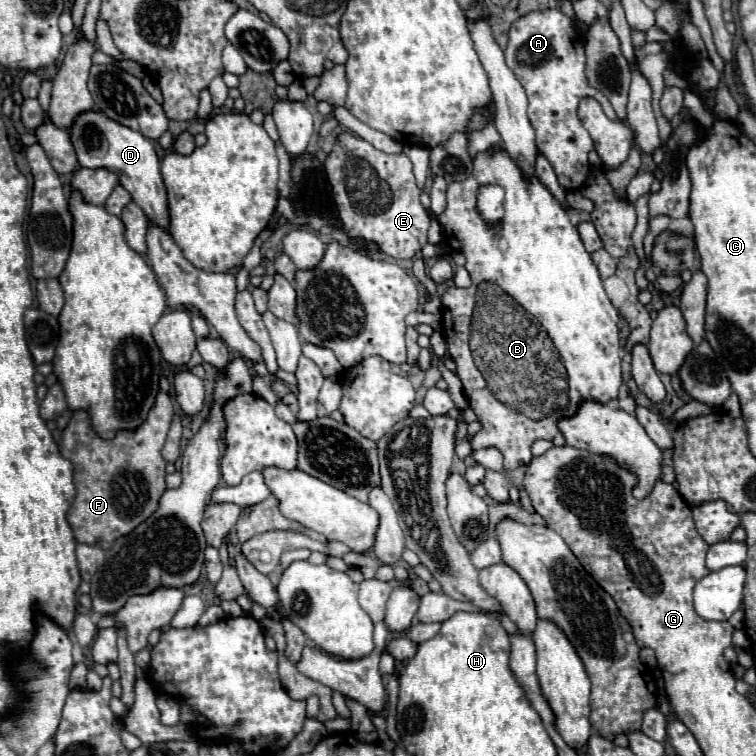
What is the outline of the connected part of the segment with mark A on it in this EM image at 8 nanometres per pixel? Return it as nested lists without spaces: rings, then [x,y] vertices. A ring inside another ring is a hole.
[[[558,8],[534,10],[518,18],[508,32],[506,64],[524,86],[528,96],[528,118],[536,130],[538,150],[552,164],[558,182],[564,190],[582,188],[588,176],[588,152],[594,148],[590,134],[576,116],[582,96],[592,96],[600,102],[606,116],[616,116],[612,104],[600,90],[588,86],[584,78],[584,38],[576,24]]]

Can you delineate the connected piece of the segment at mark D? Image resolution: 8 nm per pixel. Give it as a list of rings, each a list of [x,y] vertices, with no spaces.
[[[84,112],[80,114],[70,128],[72,144],[78,154],[80,166],[86,168],[108,168],[120,176],[120,184],[130,192],[132,200],[144,210],[154,226],[168,228],[168,196],[160,176],[160,160],[156,156],[154,146],[140,134],[134,132],[100,112]]]

